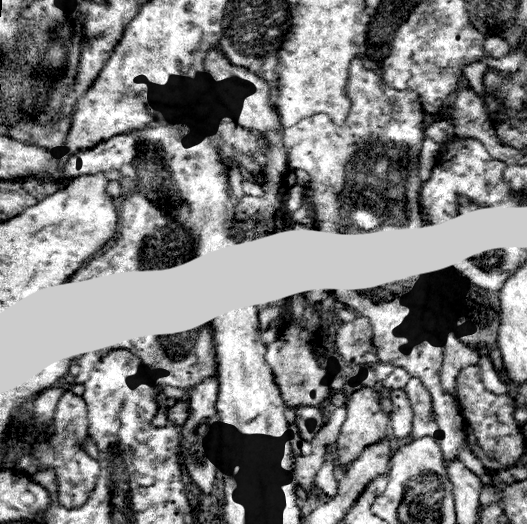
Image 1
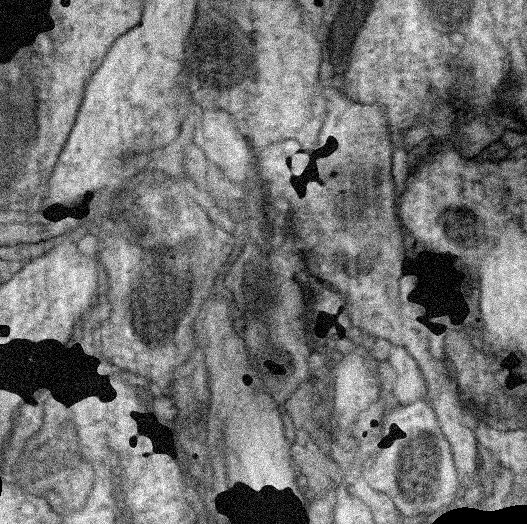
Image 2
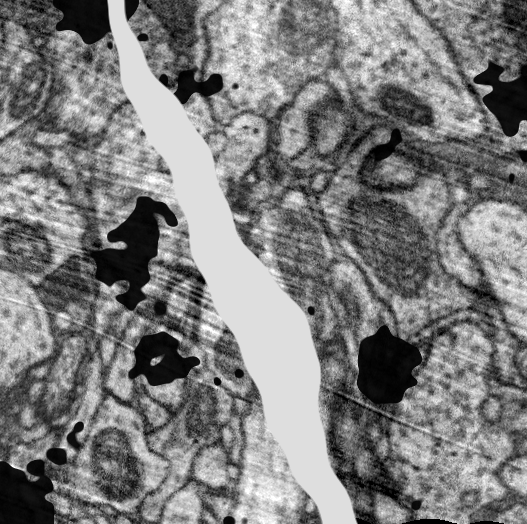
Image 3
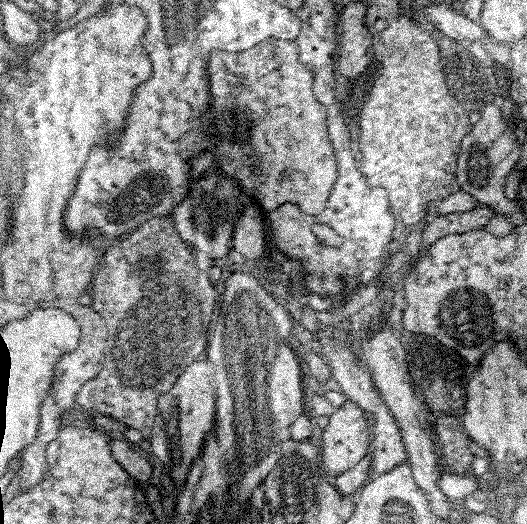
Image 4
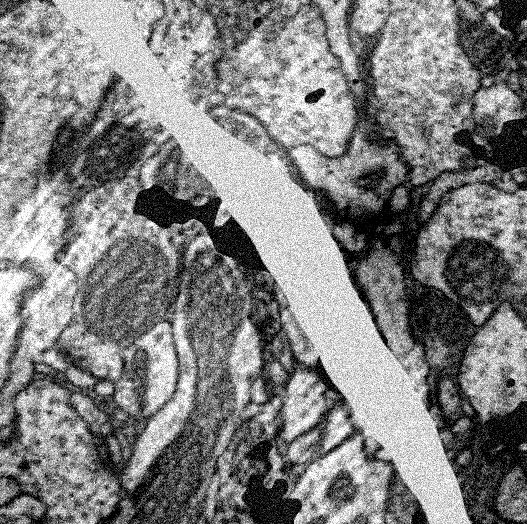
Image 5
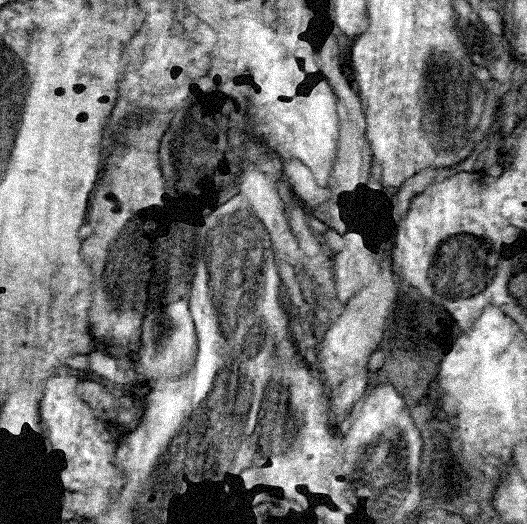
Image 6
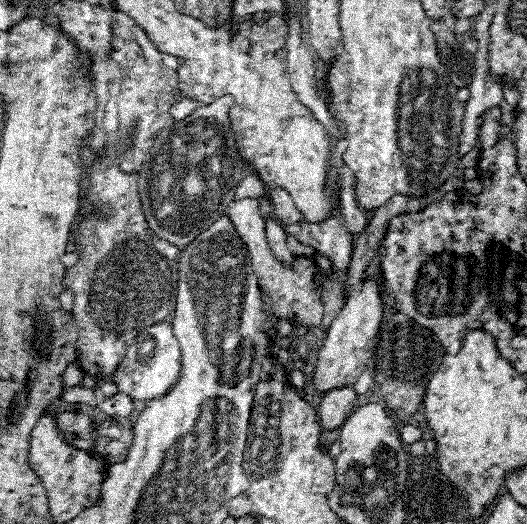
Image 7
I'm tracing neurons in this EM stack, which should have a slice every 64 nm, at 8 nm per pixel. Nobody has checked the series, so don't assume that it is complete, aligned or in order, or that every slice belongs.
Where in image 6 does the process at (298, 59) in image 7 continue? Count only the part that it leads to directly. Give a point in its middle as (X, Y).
(354, 269)

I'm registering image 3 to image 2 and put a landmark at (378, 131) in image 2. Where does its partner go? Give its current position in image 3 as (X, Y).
(111, 131)

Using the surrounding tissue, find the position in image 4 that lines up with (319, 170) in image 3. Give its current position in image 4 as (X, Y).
(217, 264)

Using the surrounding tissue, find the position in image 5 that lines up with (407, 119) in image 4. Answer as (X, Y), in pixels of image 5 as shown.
(418, 74)

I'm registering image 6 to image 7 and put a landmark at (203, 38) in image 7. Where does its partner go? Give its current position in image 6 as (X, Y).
(228, 11)

